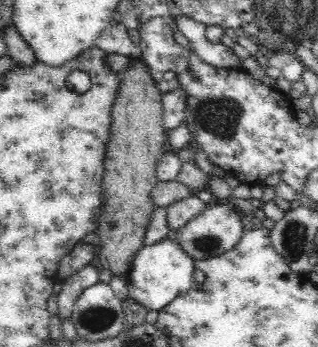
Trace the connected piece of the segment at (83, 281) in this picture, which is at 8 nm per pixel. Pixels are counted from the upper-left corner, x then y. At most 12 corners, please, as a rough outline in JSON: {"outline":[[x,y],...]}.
{"outline":[[84,266],[62,283],[53,302],[61,320],[72,317],[79,294],[102,273]]}

